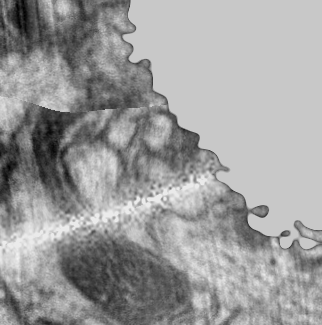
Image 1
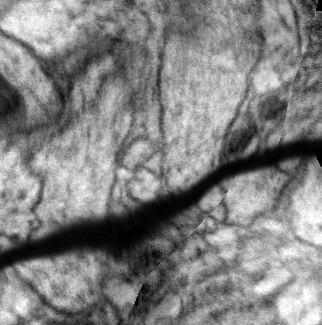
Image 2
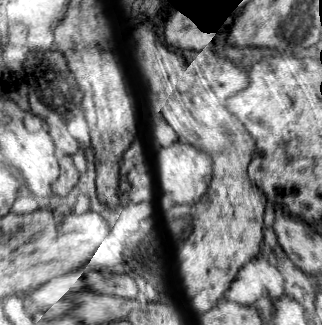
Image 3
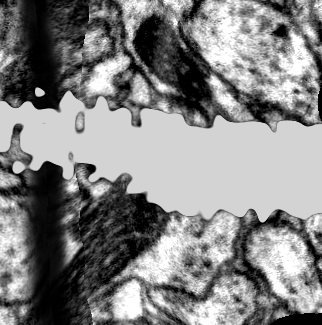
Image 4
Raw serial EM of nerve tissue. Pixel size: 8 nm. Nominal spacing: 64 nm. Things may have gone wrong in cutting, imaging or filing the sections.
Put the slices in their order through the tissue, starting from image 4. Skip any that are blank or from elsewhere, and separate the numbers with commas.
4, 1, 3, 2

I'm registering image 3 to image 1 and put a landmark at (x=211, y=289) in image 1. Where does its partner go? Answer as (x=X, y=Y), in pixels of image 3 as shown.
(x=36, y=290)

